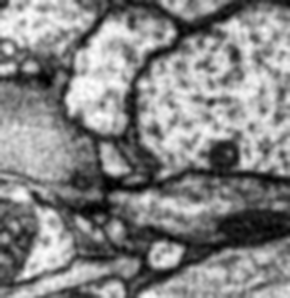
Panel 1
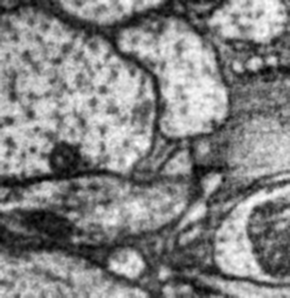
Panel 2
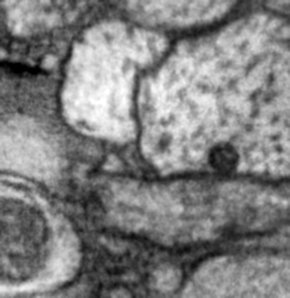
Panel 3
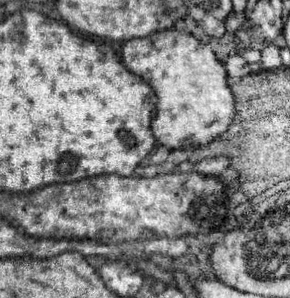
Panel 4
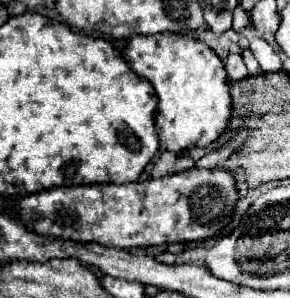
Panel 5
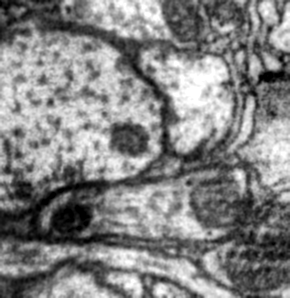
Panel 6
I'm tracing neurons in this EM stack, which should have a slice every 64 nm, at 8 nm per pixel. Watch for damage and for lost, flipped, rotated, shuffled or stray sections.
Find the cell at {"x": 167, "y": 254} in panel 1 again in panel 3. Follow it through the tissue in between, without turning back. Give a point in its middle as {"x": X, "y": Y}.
{"x": 165, "y": 278}

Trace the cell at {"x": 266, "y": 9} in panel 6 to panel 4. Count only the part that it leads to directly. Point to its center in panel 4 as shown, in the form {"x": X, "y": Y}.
{"x": 266, "y": 18}

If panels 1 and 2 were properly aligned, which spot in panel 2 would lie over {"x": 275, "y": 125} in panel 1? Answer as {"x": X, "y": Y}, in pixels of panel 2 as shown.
{"x": 14, "y": 125}

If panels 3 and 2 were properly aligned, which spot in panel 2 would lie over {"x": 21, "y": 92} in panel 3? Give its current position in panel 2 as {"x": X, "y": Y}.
{"x": 262, "y": 96}

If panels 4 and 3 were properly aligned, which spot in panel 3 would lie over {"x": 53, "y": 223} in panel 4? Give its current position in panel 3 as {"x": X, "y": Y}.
{"x": 235, "y": 221}

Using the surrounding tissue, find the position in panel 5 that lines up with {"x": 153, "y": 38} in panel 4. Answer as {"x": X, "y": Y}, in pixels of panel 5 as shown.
{"x": 157, "y": 35}

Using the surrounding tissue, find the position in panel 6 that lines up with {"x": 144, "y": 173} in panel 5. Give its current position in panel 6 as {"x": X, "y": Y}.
{"x": 143, "y": 171}

